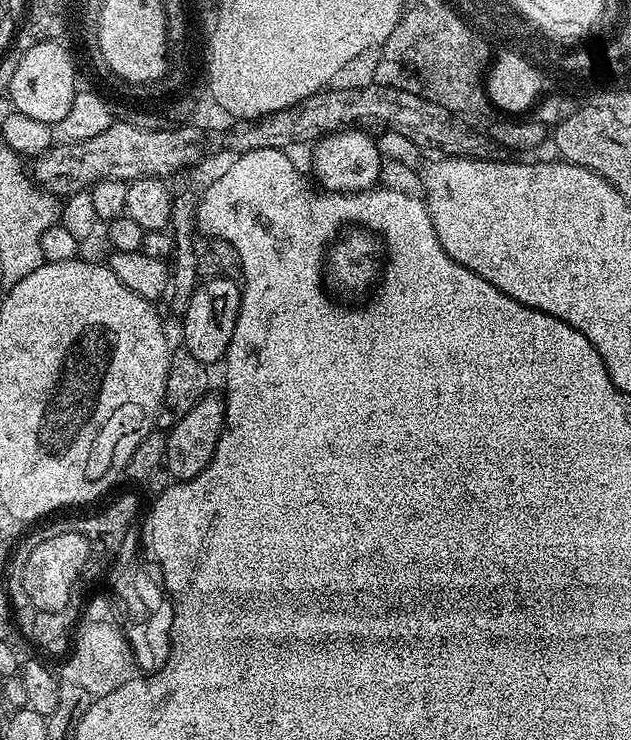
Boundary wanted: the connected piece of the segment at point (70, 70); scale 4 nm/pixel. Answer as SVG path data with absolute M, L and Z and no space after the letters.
M39 44L37 48L32 48L32 52L22 53L6 93L7 99L12 99L11 107L35 121L51 126L62 122L62 118L66 118L70 111L70 102L74 102L76 97L76 64L73 56L60 52L60 47L53 44Z

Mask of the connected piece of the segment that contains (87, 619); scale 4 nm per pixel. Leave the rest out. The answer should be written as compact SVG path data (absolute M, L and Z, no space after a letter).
M96 596L88 604L85 603L77 621L71 652L65 657L62 670L58 672L61 680L83 688L93 698L113 693L136 674L133 650L113 607L115 605L111 599L104 596Z

